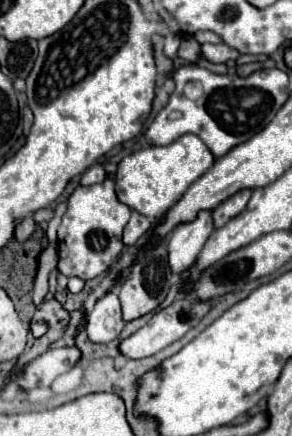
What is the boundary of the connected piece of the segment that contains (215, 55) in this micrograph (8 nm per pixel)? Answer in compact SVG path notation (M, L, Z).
M203 43L201 45L201 53L211 63L227 63L227 61L239 57L239 51L237 49L231 49L227 45L213 45L213 43Z

